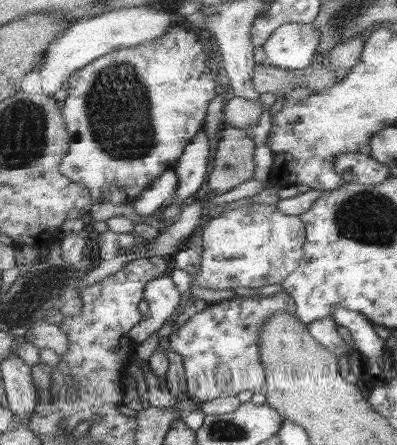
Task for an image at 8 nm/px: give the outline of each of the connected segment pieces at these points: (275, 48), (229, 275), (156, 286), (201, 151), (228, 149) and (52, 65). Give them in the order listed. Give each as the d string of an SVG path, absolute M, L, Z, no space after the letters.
M285 23L264 44L267 63L289 70L309 68L322 44L322 32L313 23Z
M267 204L247 205L236 208L230 212L224 212L219 218L211 220L200 235L202 245L203 264L200 272L193 274L191 289L212 288L225 290L243 286L243 288L263 288L269 284L282 284L282 282L299 268L304 258L304 247L307 243L307 229L301 216L289 216L281 213L277 206Z
M166 275L158 276L148 282L144 293L149 317L129 332L129 338L137 344L143 344L147 338L153 336L152 333L167 324L171 314L181 304L182 292L177 288L175 281Z
M201 127L173 168L179 177L179 190L172 205L163 212L165 221L173 221L173 218L177 220L183 206L195 199L197 190L207 180L209 164L211 164L211 144L207 140L207 132Z
M233 126L222 127L218 137L214 167L207 183L215 195L223 195L257 178L258 144L247 130Z
M152 5L133 6L100 13L95 17L83 18L67 28L63 37L57 41L47 53L47 60L41 68L41 82L45 94L55 94L63 90L63 82L69 81L72 74L85 68L98 58L112 53L120 48L129 48L140 45L142 42L160 37L165 34L171 25L180 21L180 17L171 12L162 12Z

